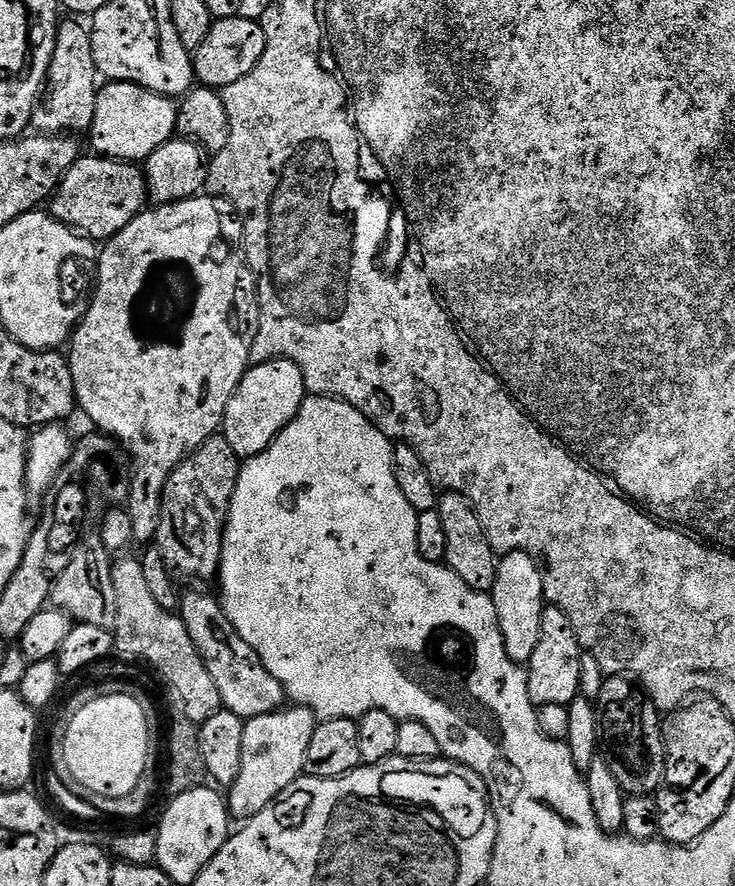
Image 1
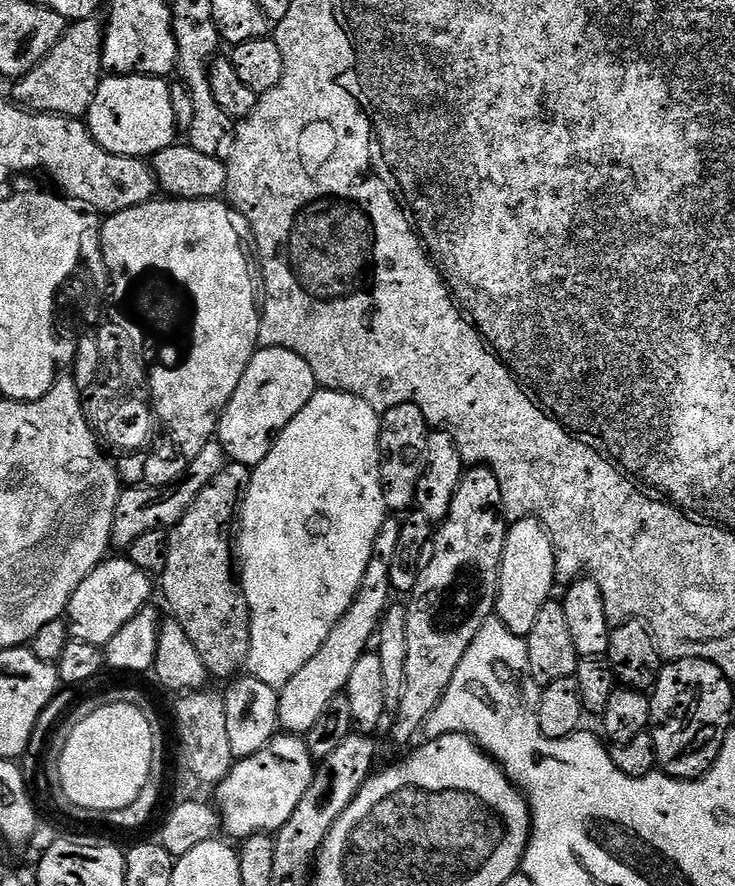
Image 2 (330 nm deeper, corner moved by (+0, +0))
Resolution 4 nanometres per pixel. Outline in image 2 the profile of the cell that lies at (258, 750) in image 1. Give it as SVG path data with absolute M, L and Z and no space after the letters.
M385 519L382 530L374 542L372 561L370 566L366 566L360 593L353 598L352 604L346 610L346 614L342 614L334 630L330 630L318 654L314 654L314 658L310 658L310 662L306 662L306 666L302 666L302 670L298 670L298 674L294 674L294 678L290 678L290 682L286 682L283 688L279 689L279 727L285 733L307 734L314 726L314 722L318 722L318 718L326 711L326 706L330 706L332 699L347 689L350 673L358 663L358 658L362 658L365 652L369 651L377 635L380 619L388 609L390 597L393 595L390 566L394 558L394 550L398 550L399 533L400 520Z

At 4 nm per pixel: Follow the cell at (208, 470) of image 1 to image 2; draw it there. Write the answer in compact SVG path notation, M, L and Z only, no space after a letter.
M225 463L223 470L214 474L214 482L194 498L190 510L182 514L180 521L168 532L170 554L166 558L166 570L158 584L164 587L164 600L168 603L171 619L180 623L182 630L194 642L194 650L202 658L209 677L227 681L245 671L248 651L252 641L252 615L246 602L243 583L238 579L237 548L240 538L240 515L250 490L253 469L244 464Z

